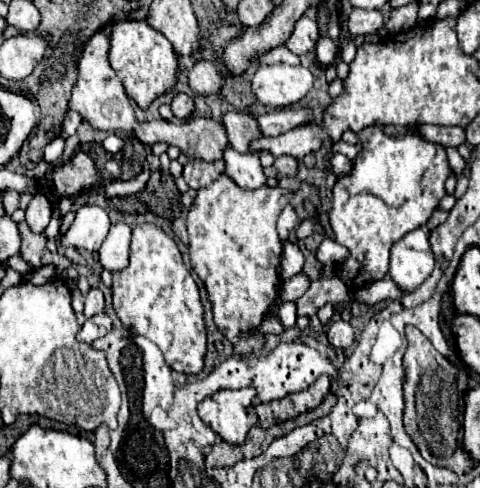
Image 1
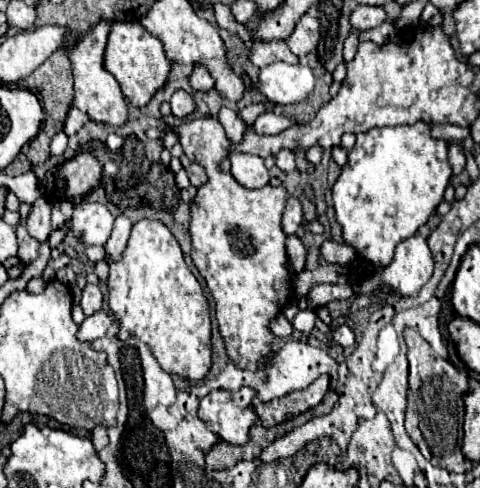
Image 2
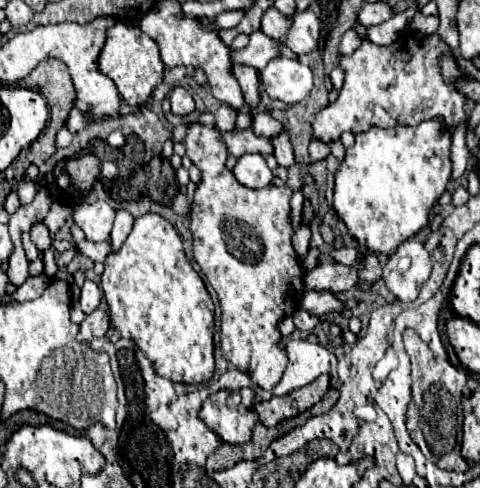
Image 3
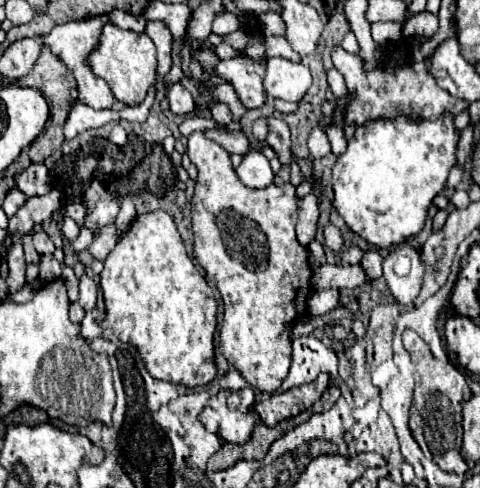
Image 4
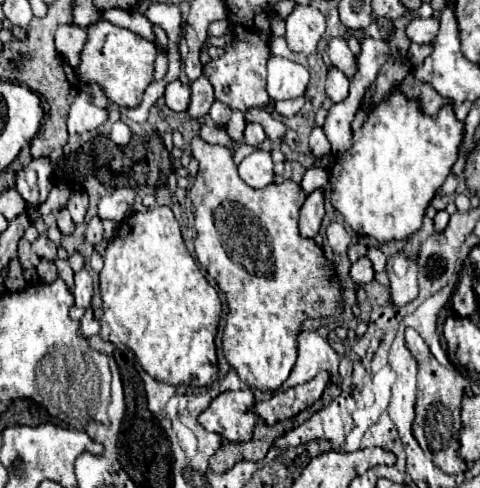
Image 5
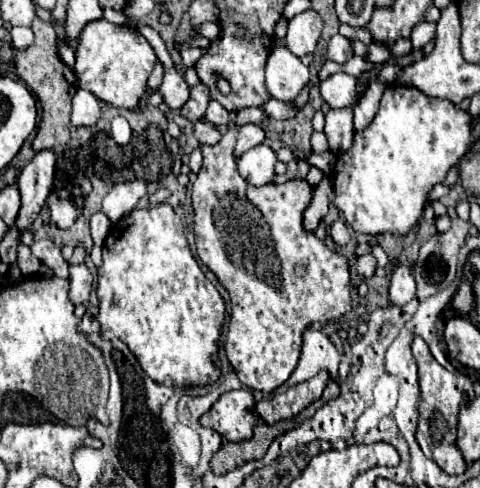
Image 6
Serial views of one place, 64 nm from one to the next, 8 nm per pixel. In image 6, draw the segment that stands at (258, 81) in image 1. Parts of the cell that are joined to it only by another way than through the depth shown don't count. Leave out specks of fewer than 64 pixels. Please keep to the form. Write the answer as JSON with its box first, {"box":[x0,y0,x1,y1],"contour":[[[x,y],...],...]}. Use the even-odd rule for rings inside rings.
{"box":[266,46,310,102],"contour":[[[286,46],[270,52],[266,62],[266,88],[272,98],[290,102],[308,84],[310,72]]]}

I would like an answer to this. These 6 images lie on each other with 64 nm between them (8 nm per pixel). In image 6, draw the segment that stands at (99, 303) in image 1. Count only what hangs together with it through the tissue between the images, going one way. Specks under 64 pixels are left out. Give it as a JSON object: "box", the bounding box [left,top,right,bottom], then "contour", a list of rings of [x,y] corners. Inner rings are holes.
{"box":[70,264,92,306],"contour":[[[84,264],[70,266],[70,298],[74,306],[88,304],[88,296],[92,290],[92,274]]]}

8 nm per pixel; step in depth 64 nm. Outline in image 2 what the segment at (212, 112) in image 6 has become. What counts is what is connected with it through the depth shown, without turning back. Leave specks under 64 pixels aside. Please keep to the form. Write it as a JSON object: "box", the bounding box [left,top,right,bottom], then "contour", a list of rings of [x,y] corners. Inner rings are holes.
{"box":[218,108,252,144],"contour":[[[220,108],[218,120],[224,126],[228,140],[234,142],[234,144],[238,144],[240,140],[244,140],[244,132],[252,130],[252,124],[246,124],[242,120],[242,116],[236,110],[230,110],[230,108]]]}

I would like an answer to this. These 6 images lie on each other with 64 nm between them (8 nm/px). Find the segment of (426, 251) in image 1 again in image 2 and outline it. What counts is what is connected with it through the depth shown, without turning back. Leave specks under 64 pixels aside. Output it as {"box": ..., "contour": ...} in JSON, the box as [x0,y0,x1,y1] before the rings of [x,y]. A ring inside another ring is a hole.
{"box":[380,232,434,296],"contour":[[[416,232],[396,246],[394,260],[388,268],[384,268],[380,280],[402,296],[414,296],[430,280],[432,270],[434,260],[428,242]]]}

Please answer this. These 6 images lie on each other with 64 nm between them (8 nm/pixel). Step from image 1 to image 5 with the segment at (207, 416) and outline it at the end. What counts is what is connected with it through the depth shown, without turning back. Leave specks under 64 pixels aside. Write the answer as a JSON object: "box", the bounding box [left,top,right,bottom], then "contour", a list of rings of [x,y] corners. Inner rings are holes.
{"box":[200,388,256,442],"contour":[[[250,388],[238,392],[222,392],[200,414],[200,424],[208,432],[216,432],[228,442],[248,442],[256,426],[254,394]]]}

